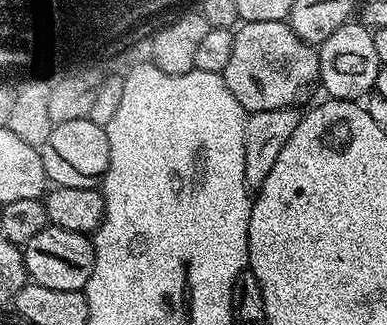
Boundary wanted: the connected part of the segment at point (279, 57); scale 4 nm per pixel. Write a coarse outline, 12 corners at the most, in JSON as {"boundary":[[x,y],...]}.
{"boundary":[[286,21],[243,22],[223,79],[243,109],[298,107],[319,51]]}

